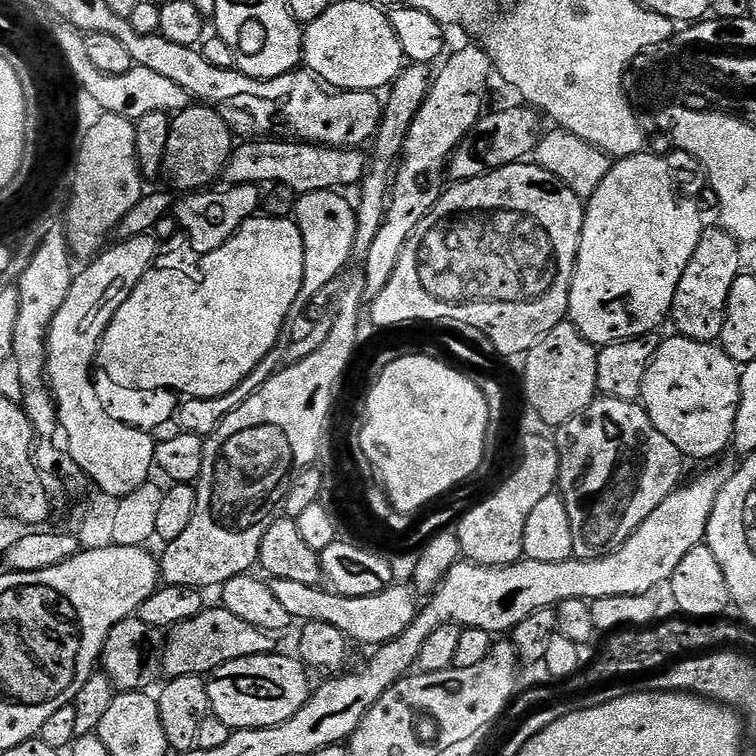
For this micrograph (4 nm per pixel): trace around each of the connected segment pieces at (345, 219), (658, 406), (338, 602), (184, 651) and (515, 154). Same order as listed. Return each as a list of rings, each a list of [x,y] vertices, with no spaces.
[[[305,192],[296,204],[294,219],[304,239],[304,285],[300,300],[310,302],[318,290],[333,283],[336,275],[352,260],[356,237],[356,210],[347,195],[335,192]]]
[[[672,334],[669,340],[665,339],[660,345],[660,349],[656,351],[656,356],[652,359],[652,365],[646,370],[646,378],[642,382],[642,394],[640,400],[644,408],[650,414],[650,418],[654,422],[654,426],[658,426],[658,430],[662,430],[662,434],[666,434],[666,438],[670,438],[670,442],[674,442],[674,446],[678,446],[678,450],[683,452],[685,457],[692,458],[697,456],[698,459],[704,460],[707,456],[716,456],[724,447],[728,448],[733,443],[733,432],[735,430],[735,414],[739,408],[740,400],[740,376],[741,369],[730,359],[724,352],[724,349],[715,343],[704,343],[702,341],[692,341],[686,336]]]
[[[290,578],[272,580],[271,585],[274,598],[278,598],[282,606],[286,606],[286,614],[290,614],[293,621],[304,624],[326,622],[326,626],[338,626],[338,630],[342,630],[342,634],[355,643],[357,640],[360,644],[372,644],[371,646],[388,644],[402,635],[418,615],[417,593],[400,582],[369,596],[343,596],[327,587],[306,586]]]
[[[222,606],[215,607],[205,607],[197,616],[171,627],[164,646],[165,677],[204,676],[226,662],[251,656],[266,656],[277,651],[276,644],[272,641],[275,639],[269,633],[250,626],[250,622],[242,622],[242,618],[230,614],[230,610]]]
[[[519,107],[504,108],[501,112],[489,111],[481,116],[472,133],[452,153],[450,176],[453,181],[473,180],[485,176],[499,168],[527,161],[535,153],[542,137],[541,113],[535,108]]]

